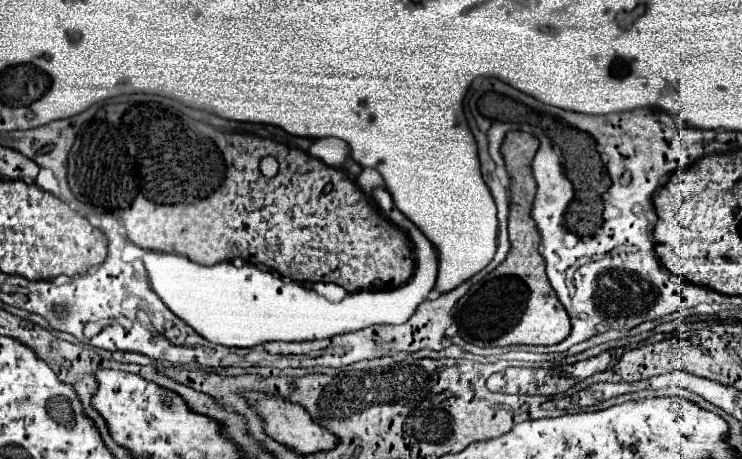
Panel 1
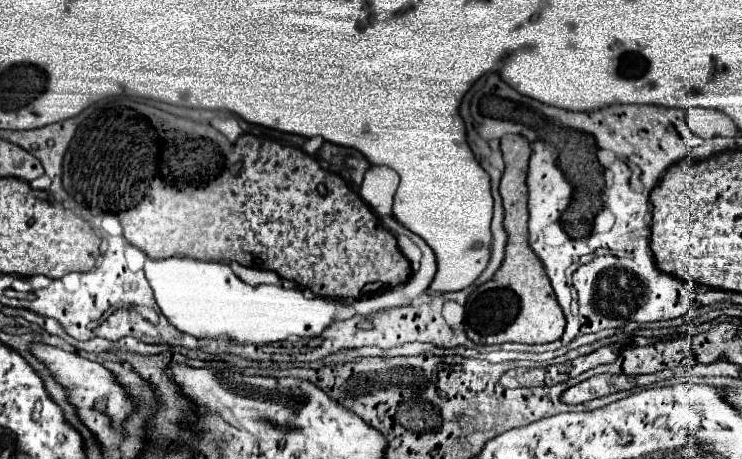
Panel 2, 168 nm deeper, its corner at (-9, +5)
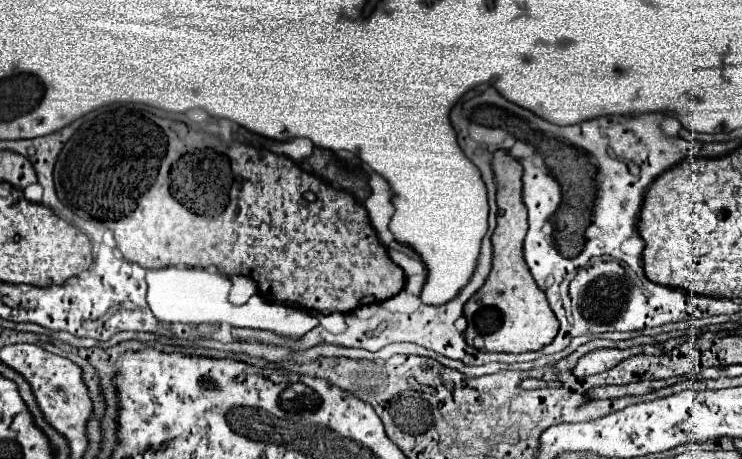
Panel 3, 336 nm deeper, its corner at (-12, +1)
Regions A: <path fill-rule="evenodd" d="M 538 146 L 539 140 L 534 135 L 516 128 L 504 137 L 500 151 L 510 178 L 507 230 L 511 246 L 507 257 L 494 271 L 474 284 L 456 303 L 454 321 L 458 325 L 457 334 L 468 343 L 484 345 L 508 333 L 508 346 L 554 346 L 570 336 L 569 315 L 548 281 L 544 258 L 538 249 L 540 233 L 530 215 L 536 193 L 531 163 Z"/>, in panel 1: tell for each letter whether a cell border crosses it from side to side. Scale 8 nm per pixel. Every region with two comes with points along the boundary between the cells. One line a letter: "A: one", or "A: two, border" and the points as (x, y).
A: one

